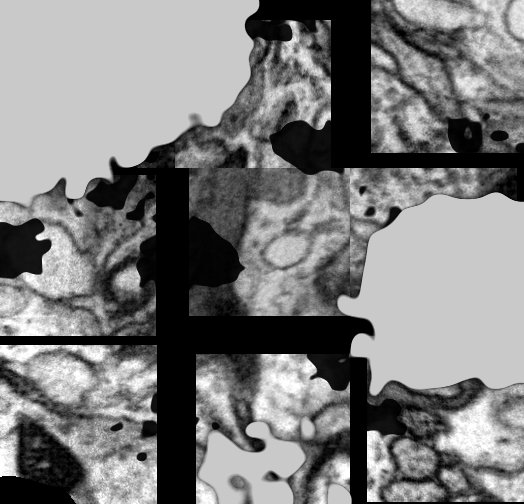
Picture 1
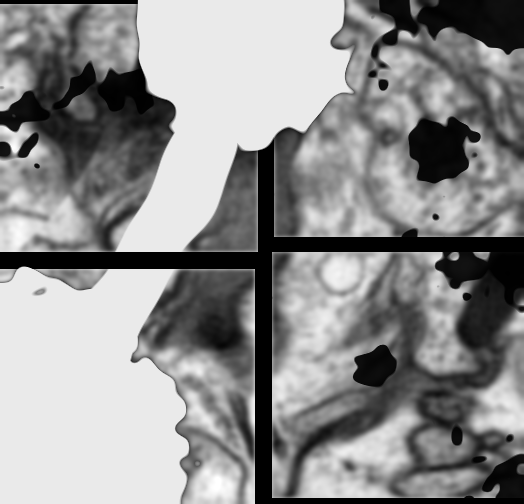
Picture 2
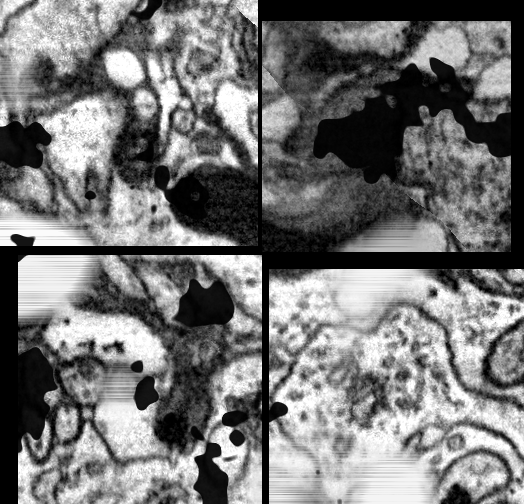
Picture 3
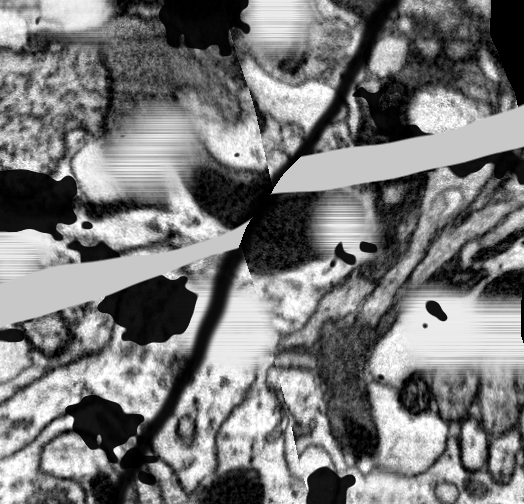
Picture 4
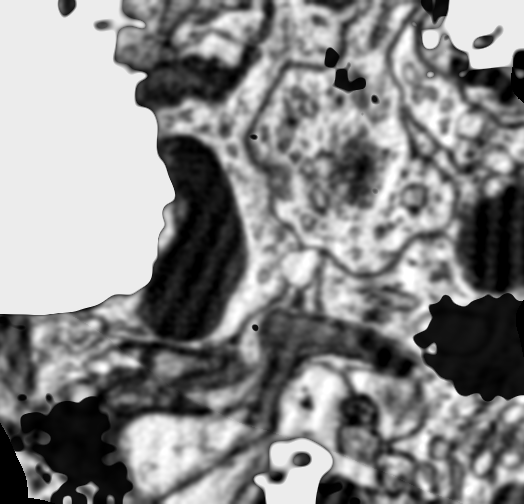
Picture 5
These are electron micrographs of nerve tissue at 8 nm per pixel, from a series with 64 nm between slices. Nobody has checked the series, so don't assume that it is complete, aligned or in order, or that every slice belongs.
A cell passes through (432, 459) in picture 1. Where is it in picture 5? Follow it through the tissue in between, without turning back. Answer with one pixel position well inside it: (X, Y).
(358, 444)

